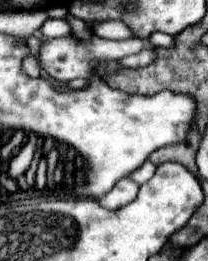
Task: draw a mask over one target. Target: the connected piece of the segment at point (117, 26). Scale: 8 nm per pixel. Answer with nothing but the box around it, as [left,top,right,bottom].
[92,20,136,40]

